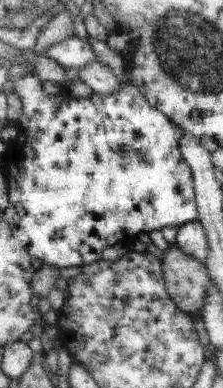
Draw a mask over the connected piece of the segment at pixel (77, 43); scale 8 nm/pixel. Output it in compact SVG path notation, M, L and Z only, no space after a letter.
M74 35L63 42L56 43L44 54L54 60L56 66L68 68L84 68L88 62L96 61L96 54L88 40Z

